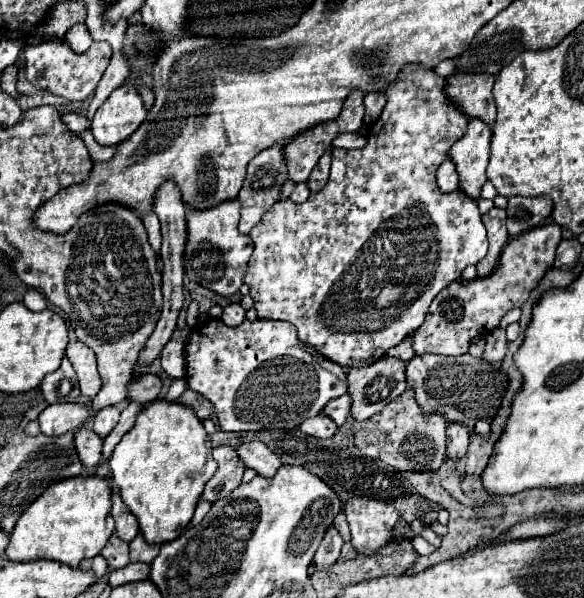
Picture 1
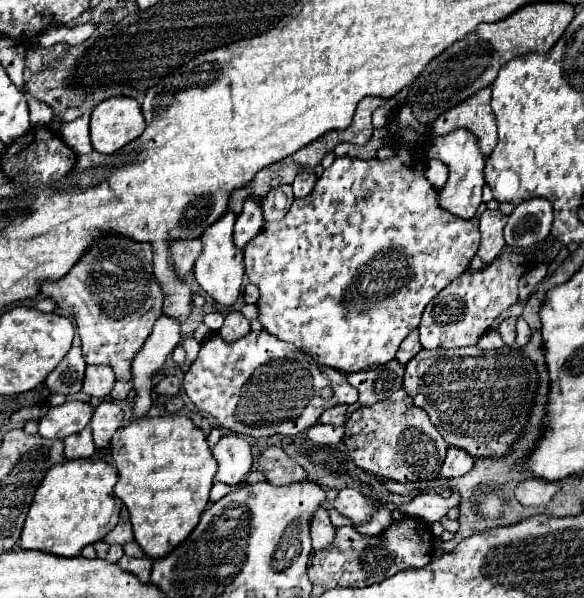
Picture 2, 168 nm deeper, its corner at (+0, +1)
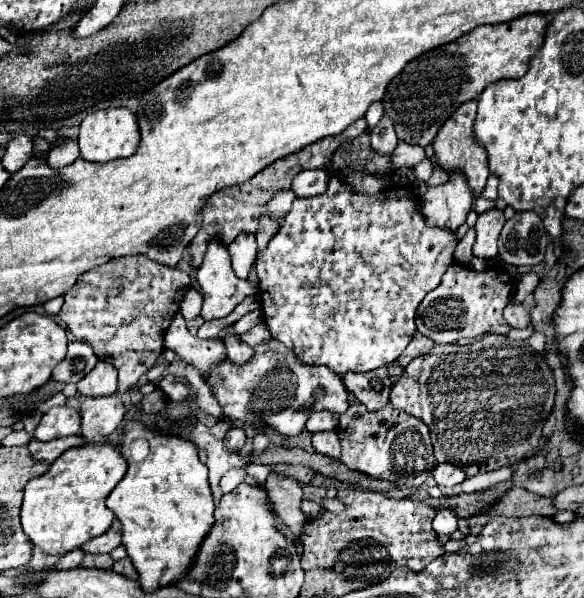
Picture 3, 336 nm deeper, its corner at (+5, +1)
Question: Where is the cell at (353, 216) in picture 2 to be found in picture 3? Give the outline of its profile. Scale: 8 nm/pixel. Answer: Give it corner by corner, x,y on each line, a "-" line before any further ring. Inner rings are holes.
333,175
333,177
329,177
325,193
321,193
317,197
295,199
283,227
277,231
277,235
273,235
273,239
269,241
269,245
265,249
257,251
253,269
259,277
257,297
259,297
263,315
265,315
265,325
269,327
273,339
279,339
285,347
289,347
293,353
297,353
297,357
307,365
325,365
339,375
343,375
347,371
365,373
365,371
373,371
377,367
389,365
389,363
397,361
397,357
405,351
407,343
411,341
411,337
415,333
415,311
417,311
419,303
423,301
423,297
441,283
441,277
445,275
449,265
455,261
453,253
455,253
457,243
459,243
459,239
455,237
453,231
433,227
427,223
413,189
395,187
395,189
385,189
381,193
375,193
375,195
363,195
363,193
355,191
355,187
349,185
341,175

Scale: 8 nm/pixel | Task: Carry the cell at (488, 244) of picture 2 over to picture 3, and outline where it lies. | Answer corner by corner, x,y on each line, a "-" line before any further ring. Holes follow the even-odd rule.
491,209
479,215
475,223
477,239
473,245
473,255
479,259
493,259
497,257
497,237
501,233
501,227
505,225
503,211

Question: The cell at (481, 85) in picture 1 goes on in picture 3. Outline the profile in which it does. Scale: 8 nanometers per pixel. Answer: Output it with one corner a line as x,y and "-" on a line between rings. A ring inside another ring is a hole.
471,99
469,103
463,103
439,129
437,137
433,139
433,147
435,147
435,157
437,163
441,167
445,167
447,171
463,171
469,179
471,191
475,197
479,197
479,191
485,187
485,181
489,177
489,167
487,167
487,153
485,147
477,141
477,137
473,135
473,123
477,117
477,101

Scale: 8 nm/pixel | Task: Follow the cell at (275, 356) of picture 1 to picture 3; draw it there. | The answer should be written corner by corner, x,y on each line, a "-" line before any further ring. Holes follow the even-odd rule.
277,339
255,345
253,357
243,365
231,363
229,359
219,361
211,367
205,383
219,401
225,419
233,423
267,425
287,437
299,435
313,411
327,409
343,413
349,407
349,393
335,371
329,367
305,365
293,351
289,351
289,347
-
317,387
325,389
325,397
319,401
313,399
313,391

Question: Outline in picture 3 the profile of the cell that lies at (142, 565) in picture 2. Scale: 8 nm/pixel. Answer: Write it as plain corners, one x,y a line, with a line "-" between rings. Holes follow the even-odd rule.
125,557
125,559
121,559
121,561
115,561
113,571
115,571
115,573
121,573
121,575
125,575
125,577
129,577
129,579
139,579
139,573
137,573
137,569
133,567
133,563
131,563
129,557

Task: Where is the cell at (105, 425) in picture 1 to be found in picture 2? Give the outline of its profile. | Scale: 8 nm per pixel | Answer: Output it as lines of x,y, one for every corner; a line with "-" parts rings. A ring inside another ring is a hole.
102,401
90,419
90,429
94,435
94,445
96,449
108,447
112,435
122,427
124,421
124,411
118,403
114,401

